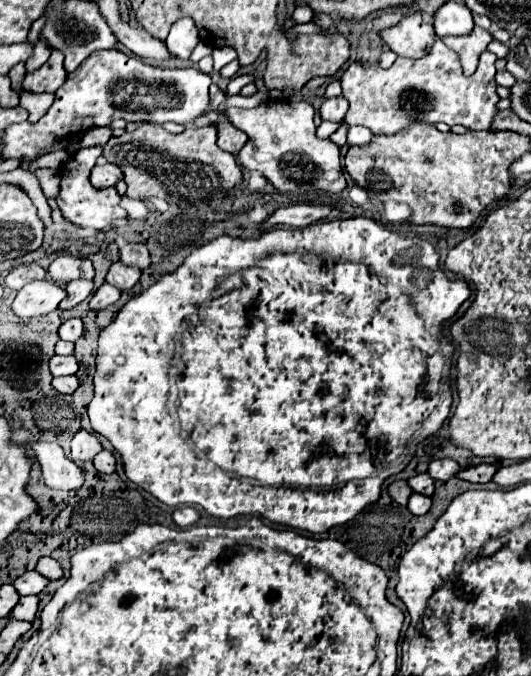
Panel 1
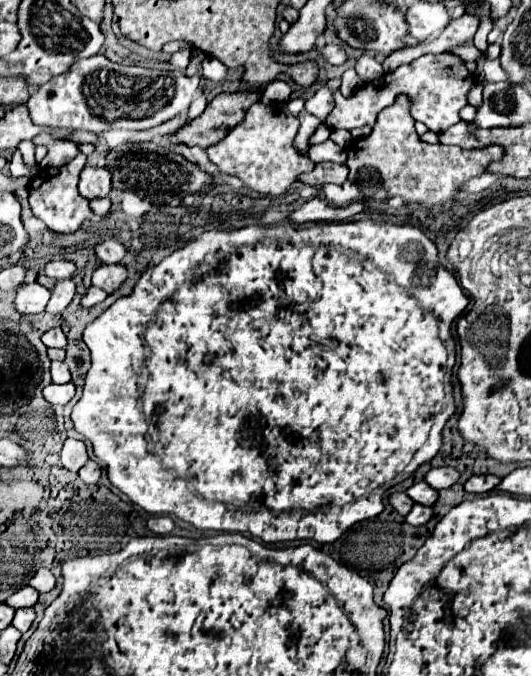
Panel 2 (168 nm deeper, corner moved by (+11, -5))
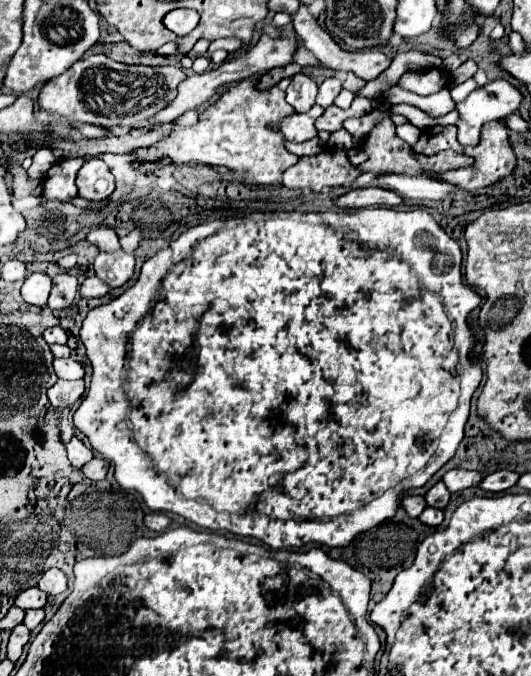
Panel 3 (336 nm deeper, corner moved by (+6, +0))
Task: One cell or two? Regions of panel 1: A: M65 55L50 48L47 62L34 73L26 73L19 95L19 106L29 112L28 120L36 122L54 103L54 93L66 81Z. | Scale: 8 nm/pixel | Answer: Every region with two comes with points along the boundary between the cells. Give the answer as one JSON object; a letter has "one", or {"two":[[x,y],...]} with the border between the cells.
{"A":{"two":[[22,90],[38,92],[53,93]]}}

